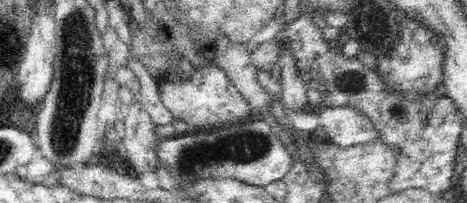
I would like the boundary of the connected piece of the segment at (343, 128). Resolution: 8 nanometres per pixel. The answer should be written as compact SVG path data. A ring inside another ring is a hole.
M325 107L317 113L328 140L341 147L380 141L377 127L355 107Z

